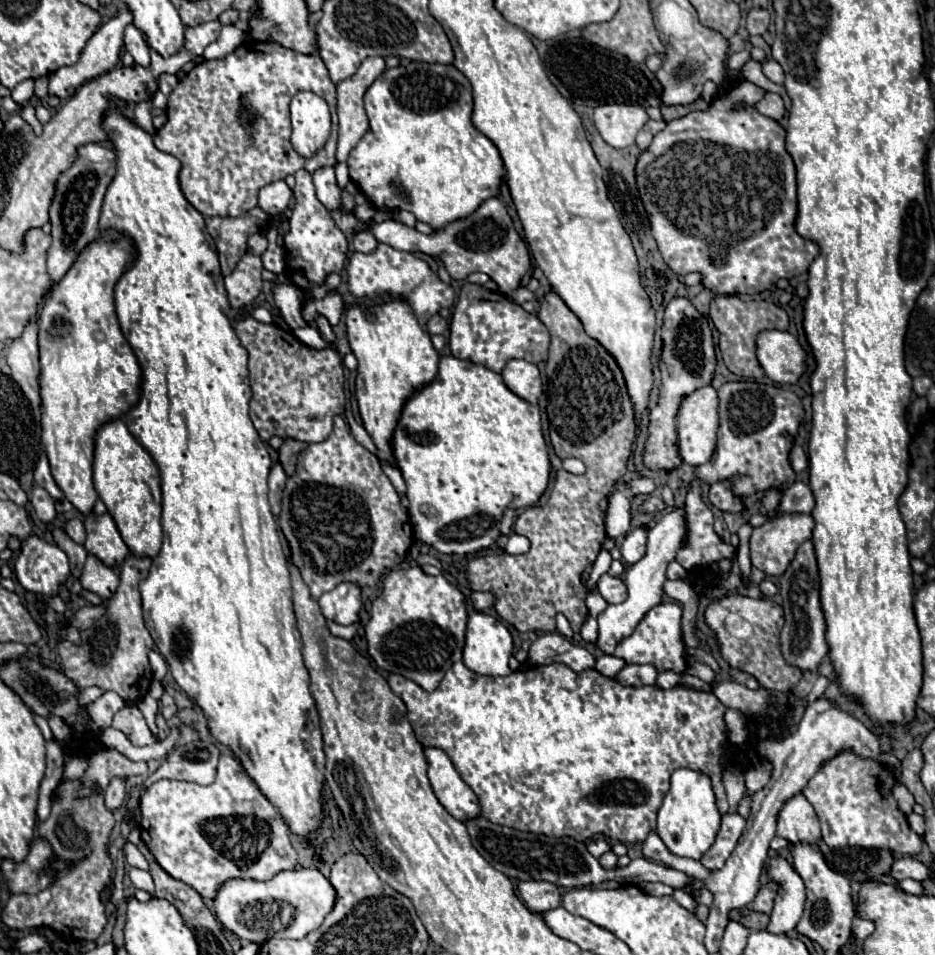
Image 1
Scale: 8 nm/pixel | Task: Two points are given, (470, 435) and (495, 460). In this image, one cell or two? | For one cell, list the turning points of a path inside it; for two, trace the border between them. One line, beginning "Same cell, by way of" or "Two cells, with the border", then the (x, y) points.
Same cell, by way of (480, 451)

